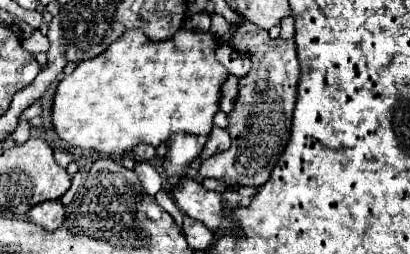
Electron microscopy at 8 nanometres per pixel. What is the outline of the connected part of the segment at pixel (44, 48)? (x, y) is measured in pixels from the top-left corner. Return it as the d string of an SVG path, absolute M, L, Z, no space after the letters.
M36 29L32 36L26 41L22 42L22 46L27 50L27 46L30 46L30 51L33 53L47 52L50 47L49 40L44 36L39 29Z

